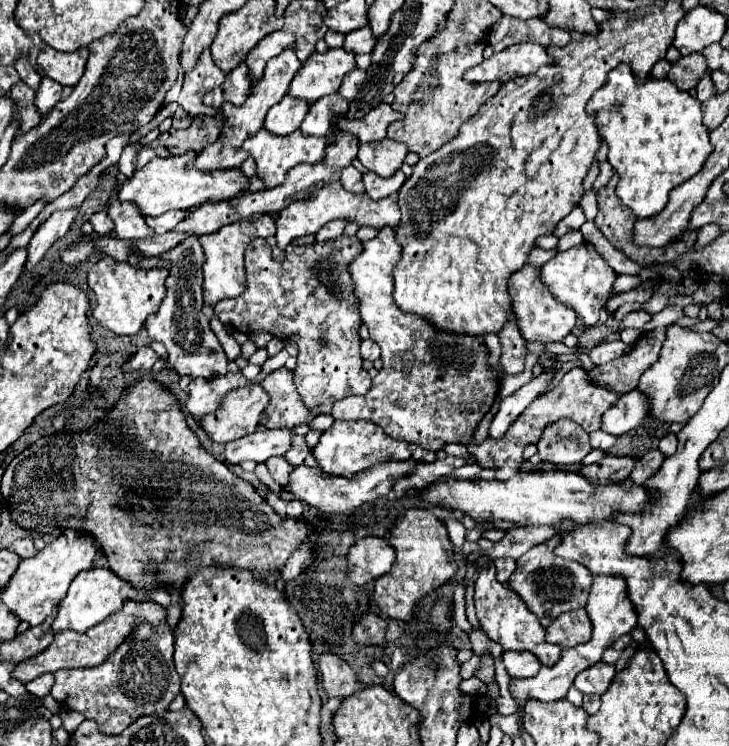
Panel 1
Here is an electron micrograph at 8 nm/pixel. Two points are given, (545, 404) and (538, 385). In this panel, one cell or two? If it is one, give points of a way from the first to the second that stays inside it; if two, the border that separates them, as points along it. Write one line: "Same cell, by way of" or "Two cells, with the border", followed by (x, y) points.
Two cells, with the border (488, 438), (501, 439), (504, 437), (512, 423), (518, 420), (518, 417), (528, 408), (528, 405), (531, 405), (536, 400), (536, 397), (547, 392)

